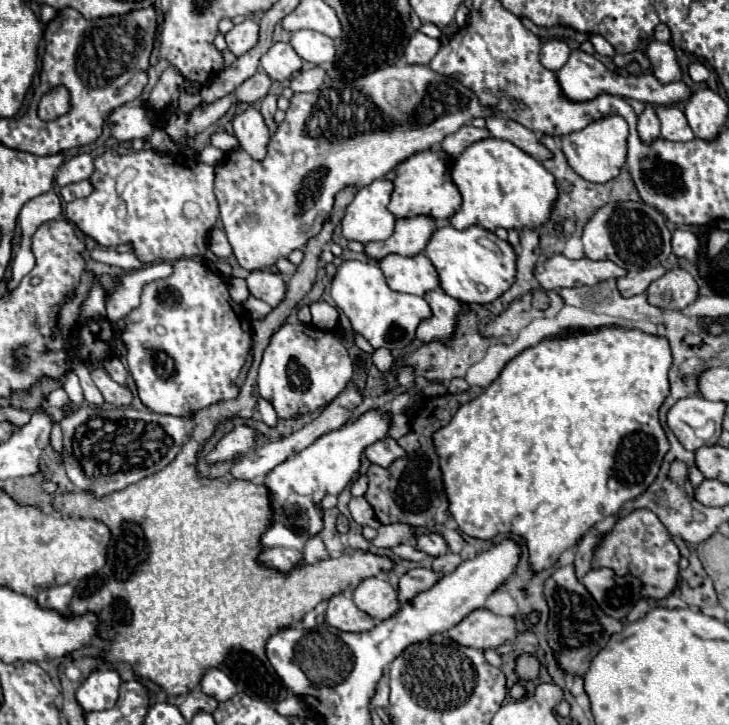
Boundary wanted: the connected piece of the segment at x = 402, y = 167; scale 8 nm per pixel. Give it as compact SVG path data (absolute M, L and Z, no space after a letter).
M424 150L424 152L416 152L414 156L398 164L396 178L394 178L394 192L388 204L388 210L396 218L428 214L436 220L442 220L442 218L450 218L460 208L462 196L458 188L454 188L454 182L450 180L450 160L446 160L446 156L440 154L442 152Z

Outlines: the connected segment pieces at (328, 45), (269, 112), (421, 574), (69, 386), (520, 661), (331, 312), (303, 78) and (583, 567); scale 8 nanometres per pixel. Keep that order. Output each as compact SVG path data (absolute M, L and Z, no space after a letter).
M298 30L292 34L290 44L294 52L312 64L324 64L334 58L334 42L332 38L314 32L314 30Z
M268 94L268 96L262 100L262 104L260 104L260 114L264 116L264 122L266 122L266 126L268 126L270 130L276 128L276 124L274 124L274 112L276 112L276 96Z
M414 568L410 572L406 572L400 578L400 588L398 588L398 600L400 602L408 602L412 600L416 594L432 588L438 582L438 574L432 568Z
M70 372L70 374L66 376L66 382L64 382L64 390L66 390L66 394L68 394L68 398L70 398L70 402L72 402L72 404L80 406L80 404L84 402L84 396L82 396L82 388L80 388L80 384L78 384L78 376L76 376L74 372Z
M524 652L524 654L520 654L520 656L516 658L516 668L514 668L514 672L516 672L516 676L518 676L522 682L530 682L530 680L540 678L540 670L542 670L542 664L540 664L540 660L538 660L534 654Z
M312 302L310 304L312 312L312 324L322 330L334 330L338 326L338 310L330 306L328 302Z
M314 66L310 70L302 70L292 82L290 88L294 92L316 92L326 78L326 72L320 66Z
M586 532L580 546L578 546L578 552L576 552L576 562L574 562L574 568L576 568L576 576L582 578L590 568L592 568L592 550L598 542L598 534L596 532Z

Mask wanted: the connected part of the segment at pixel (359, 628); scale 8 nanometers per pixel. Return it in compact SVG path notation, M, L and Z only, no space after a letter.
M336 594L328 600L326 622L342 632L366 632L376 626L376 620L362 612L348 594Z

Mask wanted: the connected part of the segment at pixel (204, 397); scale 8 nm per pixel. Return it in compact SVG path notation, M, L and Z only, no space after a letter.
M176 260L172 276L148 282L142 288L140 306L126 316L126 322L122 340L128 348L128 370L136 380L142 404L150 412L190 418L206 406L238 396L240 386L236 384L236 378L252 346L252 322L244 306L230 298L226 280L200 260Z

